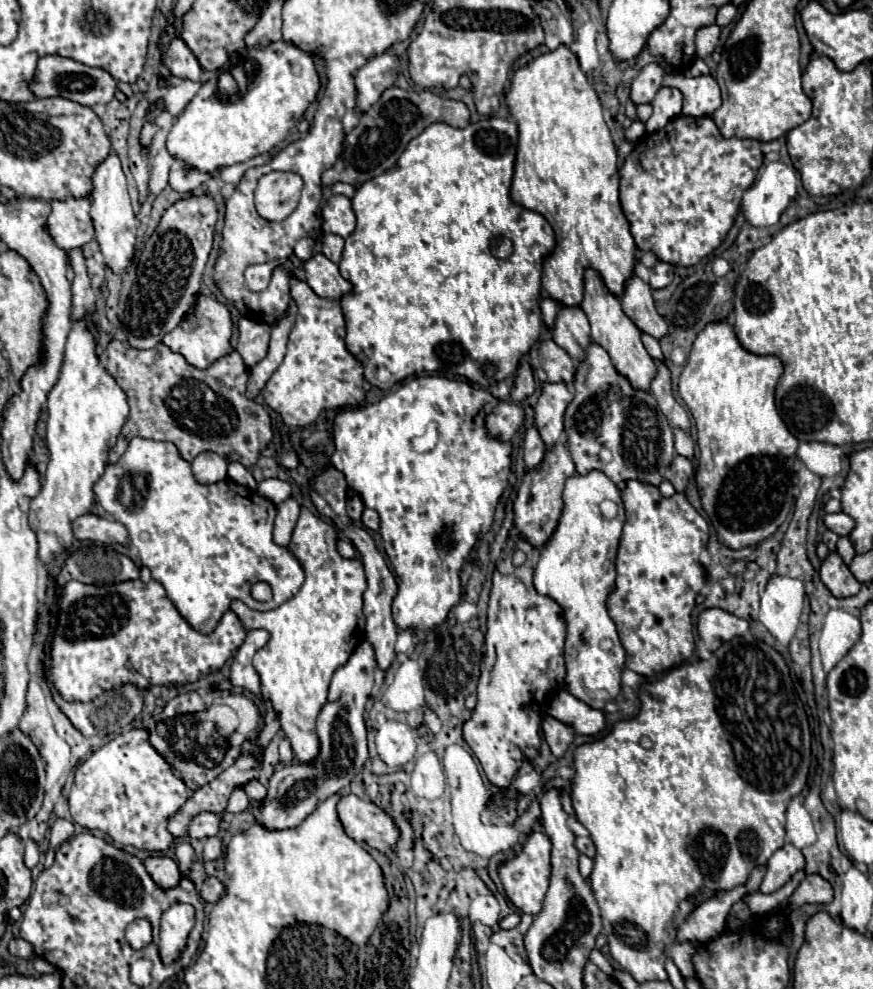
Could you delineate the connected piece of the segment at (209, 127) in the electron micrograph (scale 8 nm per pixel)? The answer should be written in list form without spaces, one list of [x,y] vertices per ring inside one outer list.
[[[277,41],[265,49],[249,51],[249,59],[257,63],[257,75],[249,83],[241,99],[221,99],[217,95],[217,75],[213,75],[199,93],[191,99],[185,111],[177,117],[167,135],[167,151],[201,173],[215,173],[217,169],[243,163],[255,155],[269,153],[277,143],[285,141],[301,115],[315,101],[321,81],[315,71],[313,57],[293,43]]]

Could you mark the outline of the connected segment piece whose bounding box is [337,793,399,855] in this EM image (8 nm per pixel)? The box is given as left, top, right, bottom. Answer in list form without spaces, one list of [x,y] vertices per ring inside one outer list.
[[[351,793],[341,795],[337,803],[337,813],[345,833],[351,839],[355,839],[357,843],[365,841],[369,847],[375,847],[387,855],[393,851],[399,829],[395,827],[393,819],[375,803],[363,801]]]

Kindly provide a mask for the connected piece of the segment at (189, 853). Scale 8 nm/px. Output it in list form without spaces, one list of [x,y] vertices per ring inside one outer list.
[[[179,841],[175,845],[175,855],[177,855],[177,863],[179,863],[179,869],[181,869],[181,875],[187,877],[189,869],[191,869],[191,863],[195,859],[195,851],[189,845],[189,841]]]

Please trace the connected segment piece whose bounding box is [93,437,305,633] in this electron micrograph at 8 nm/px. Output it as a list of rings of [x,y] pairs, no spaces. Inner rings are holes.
[[[133,437],[121,459],[113,465],[105,465],[93,491],[101,507],[111,513],[115,521],[125,525],[131,545],[137,547],[139,559],[151,569],[153,579],[165,587],[167,597],[175,603],[179,613],[201,633],[213,631],[233,599],[241,599],[255,611],[271,611],[297,595],[305,581],[305,573],[293,553],[287,547],[273,543],[275,505],[255,489],[241,487],[227,479],[213,485],[199,485],[193,479],[191,463],[181,459],[179,449],[173,443]],[[257,581],[267,581],[273,587],[273,599],[269,603],[259,603],[251,597],[251,585]]]

